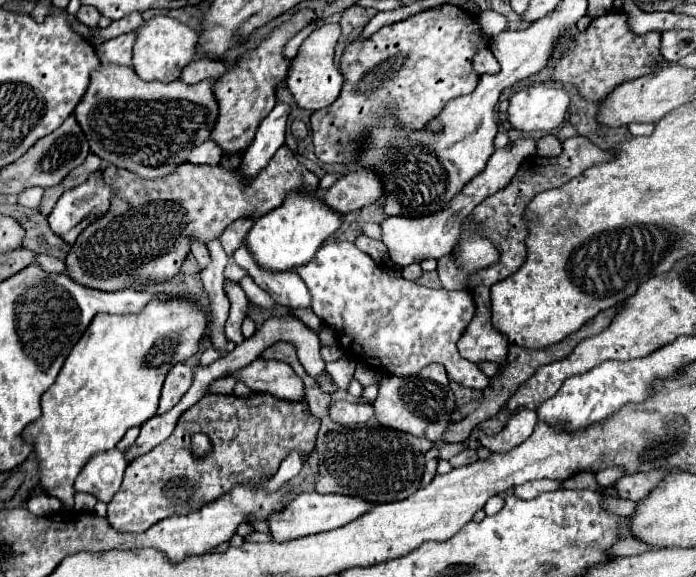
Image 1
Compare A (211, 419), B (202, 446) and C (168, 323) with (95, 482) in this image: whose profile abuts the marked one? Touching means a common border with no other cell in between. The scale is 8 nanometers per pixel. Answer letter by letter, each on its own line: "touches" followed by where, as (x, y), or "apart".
A: touches (122, 481)
B: apart
C: touches (87, 463)

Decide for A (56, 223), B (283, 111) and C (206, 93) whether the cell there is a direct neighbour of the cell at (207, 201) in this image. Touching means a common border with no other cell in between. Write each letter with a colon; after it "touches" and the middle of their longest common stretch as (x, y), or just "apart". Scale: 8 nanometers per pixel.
A: touches (103, 213)
B: touches (260, 170)
C: touches (141, 177)

